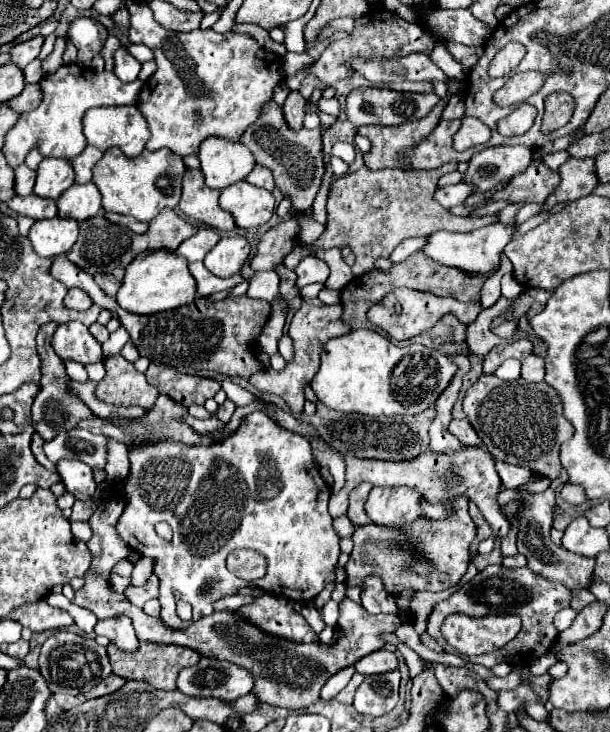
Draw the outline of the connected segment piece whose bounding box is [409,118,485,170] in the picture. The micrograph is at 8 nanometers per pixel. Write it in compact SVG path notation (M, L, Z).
M463 118L457 120L443 120L435 128L429 138L425 138L413 152L409 152L409 164L413 170L429 170L437 168L445 162L467 162L477 150L483 150L485 146L475 146L465 152L453 150L453 134L459 130Z

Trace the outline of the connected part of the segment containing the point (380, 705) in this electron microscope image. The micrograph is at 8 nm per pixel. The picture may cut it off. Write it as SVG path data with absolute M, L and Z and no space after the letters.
M399 670L365 676L365 680L355 692L353 706L361 714L383 716L395 708L397 692L399 692Z

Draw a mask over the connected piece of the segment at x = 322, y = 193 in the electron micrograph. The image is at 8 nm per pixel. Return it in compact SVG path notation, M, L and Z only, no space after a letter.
M326 164L325 174L323 175L323 180L321 187L316 195L315 201L313 202L311 209L313 209L313 218L317 220L320 224L326 226L327 222L327 212L326 212L326 200L328 197L331 177L333 171L329 164Z

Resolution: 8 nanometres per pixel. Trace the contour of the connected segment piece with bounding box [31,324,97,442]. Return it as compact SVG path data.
M45 324L41 326L41 332L37 334L37 352L39 352L39 358L41 358L41 392L37 394L35 402L33 402L33 410L31 410L31 416L33 416L33 426L35 426L35 432L45 440L53 440L55 436L59 434L65 434L67 430L73 430L79 426L81 420L91 420L91 418L97 418L89 408L87 404L83 404L83 400L77 400L77 396L69 390L69 376L65 372L65 364L61 362L61 358L53 352L51 348L51 336L55 332L57 324Z

